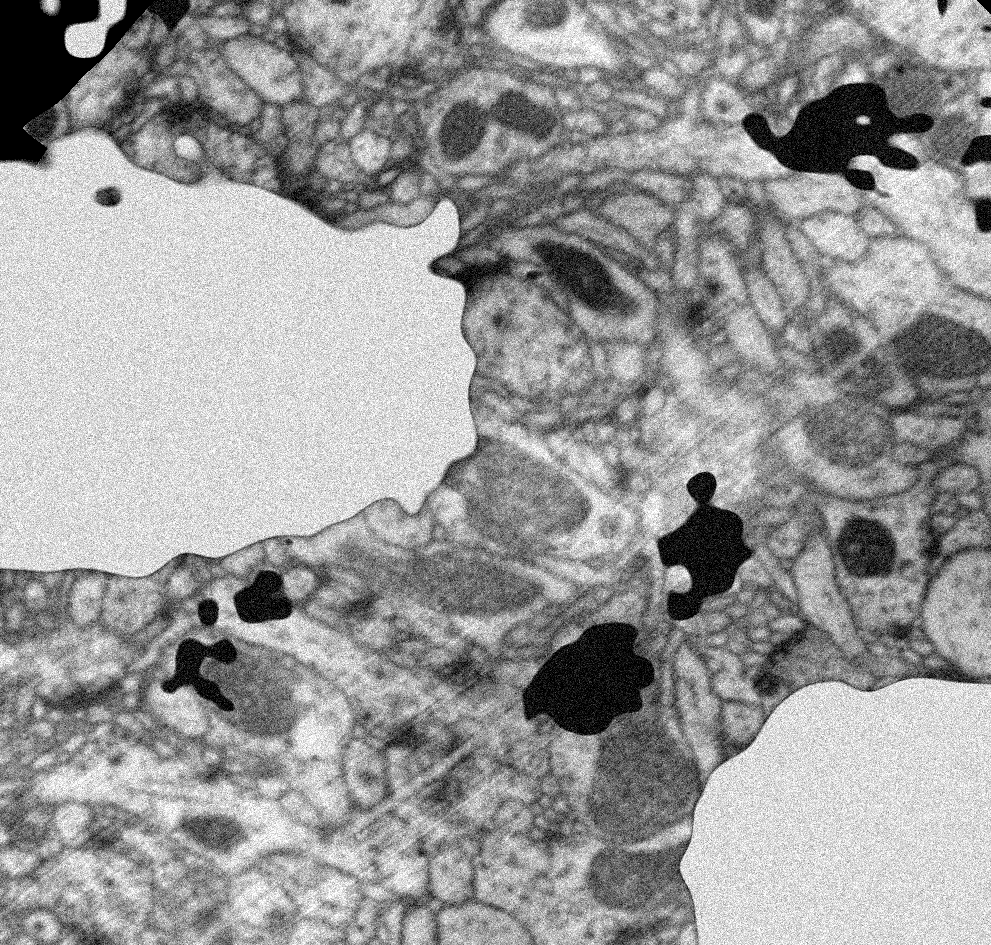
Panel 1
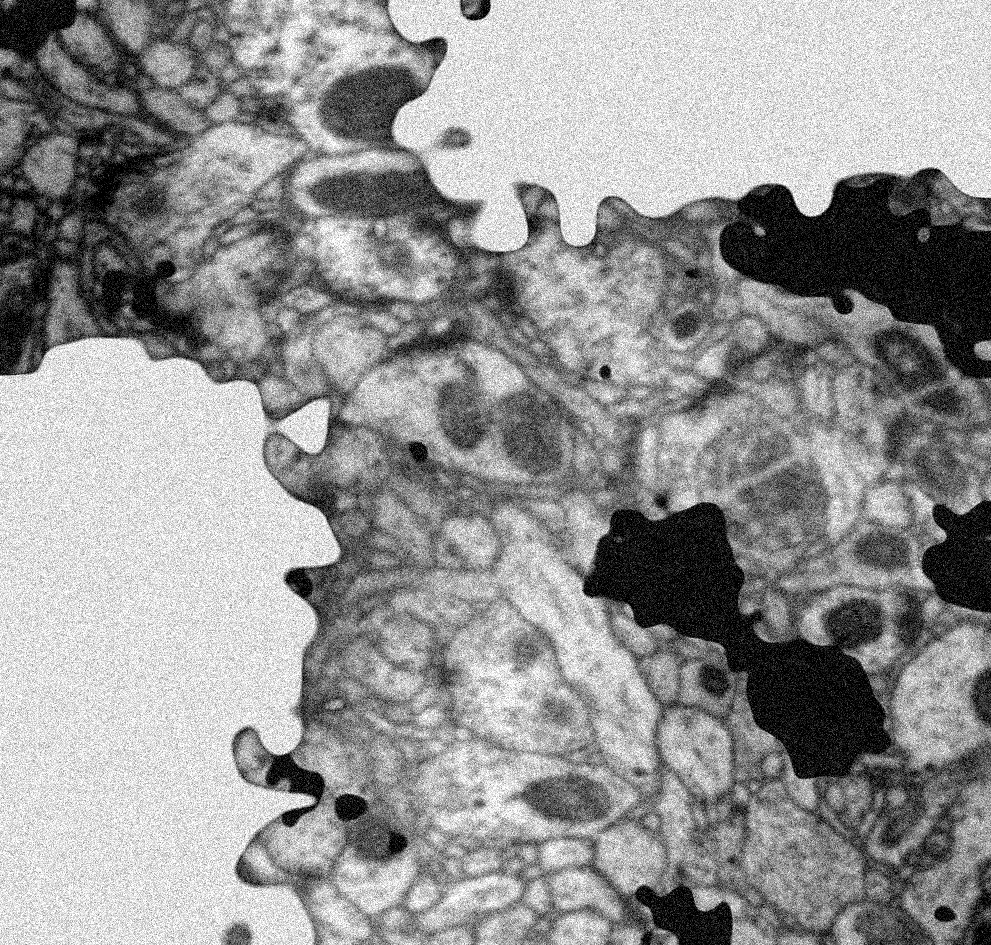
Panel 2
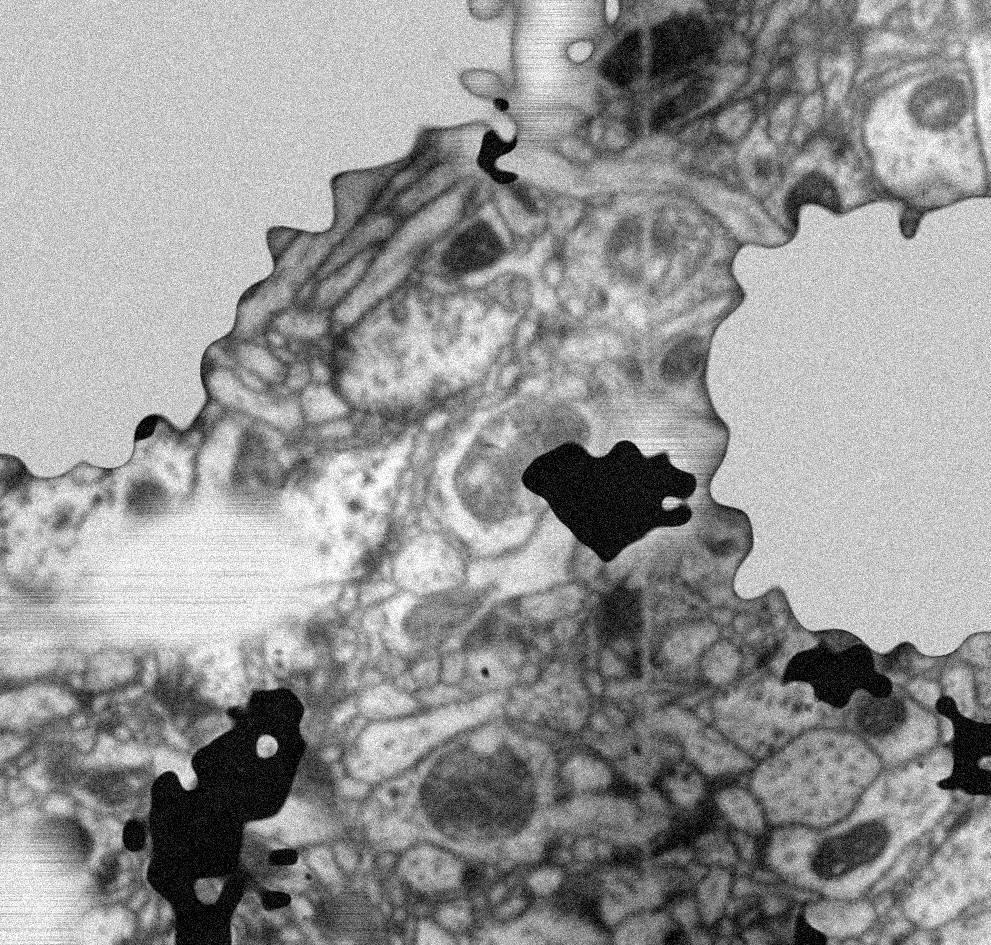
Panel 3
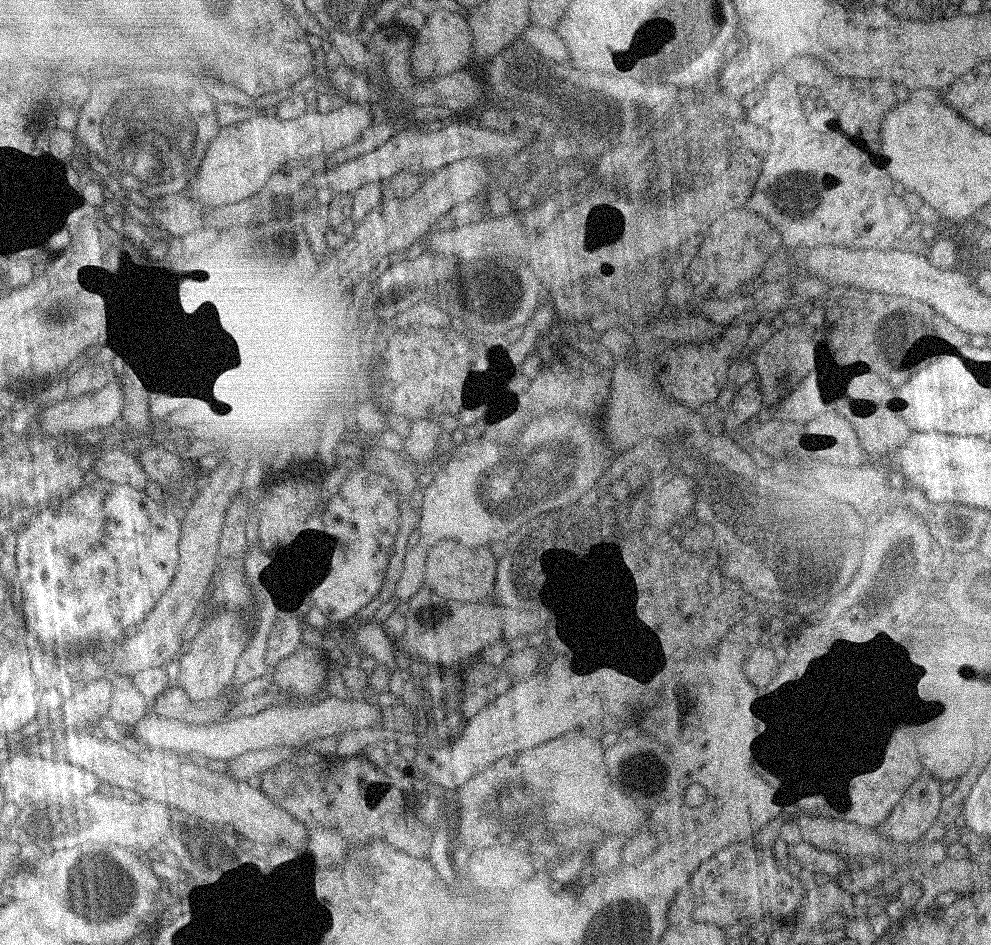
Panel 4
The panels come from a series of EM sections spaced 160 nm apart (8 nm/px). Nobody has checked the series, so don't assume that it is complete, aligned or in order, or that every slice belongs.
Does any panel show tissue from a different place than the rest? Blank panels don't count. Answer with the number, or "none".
none

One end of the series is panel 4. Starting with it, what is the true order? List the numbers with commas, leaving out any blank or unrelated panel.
4, 1, 3, 2

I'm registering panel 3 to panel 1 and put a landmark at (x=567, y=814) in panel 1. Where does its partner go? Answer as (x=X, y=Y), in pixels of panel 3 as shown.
(x=763, y=617)

